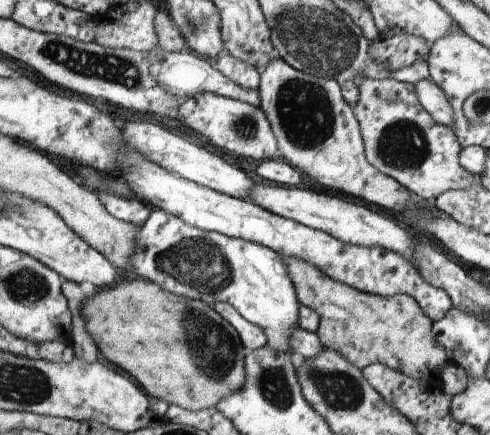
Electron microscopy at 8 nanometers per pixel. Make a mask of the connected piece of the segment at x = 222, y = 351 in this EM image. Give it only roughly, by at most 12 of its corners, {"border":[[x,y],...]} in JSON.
{"border":[[122,273],[80,313],[152,398],[215,408],[249,347],[212,306]]}

